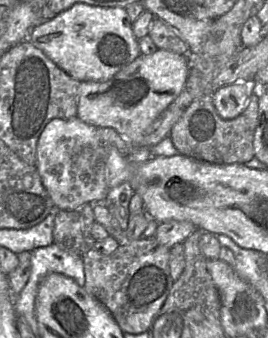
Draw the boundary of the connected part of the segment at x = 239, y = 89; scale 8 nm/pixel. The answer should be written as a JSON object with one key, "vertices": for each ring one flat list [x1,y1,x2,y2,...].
{"vertices":[[250,83,228,84,213,93,214,105,221,118,234,119,244,111,251,94]]}

